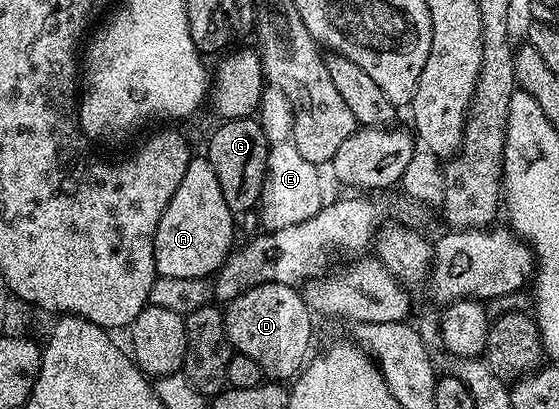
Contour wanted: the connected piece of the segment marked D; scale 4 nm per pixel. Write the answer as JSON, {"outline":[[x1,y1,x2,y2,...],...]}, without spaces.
{"outline":[[264,283,255,289,247,289,247,293,243,293,238,299,234,299,224,308,224,312,227,337,234,352,255,360,259,364,259,369,263,369,266,380,289,381,301,374,311,355,309,346,313,343,314,316,305,303,304,294,297,287,288,287,278,283]]}

